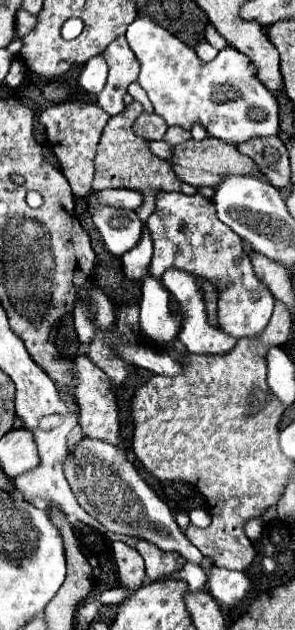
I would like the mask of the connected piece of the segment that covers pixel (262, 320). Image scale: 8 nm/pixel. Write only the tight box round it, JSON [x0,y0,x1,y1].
[146,193,274,339]

